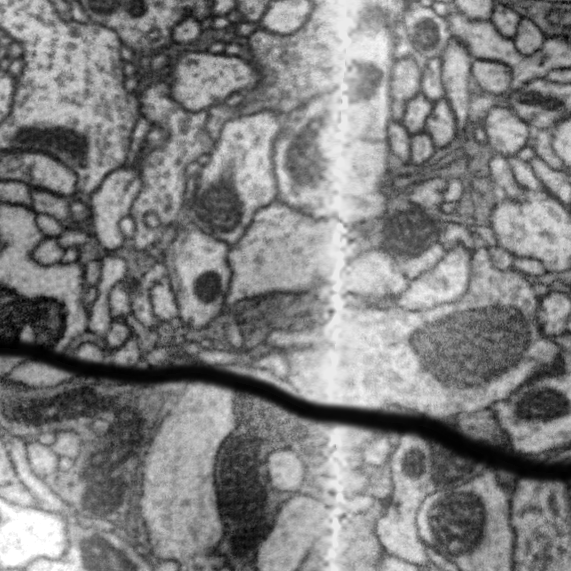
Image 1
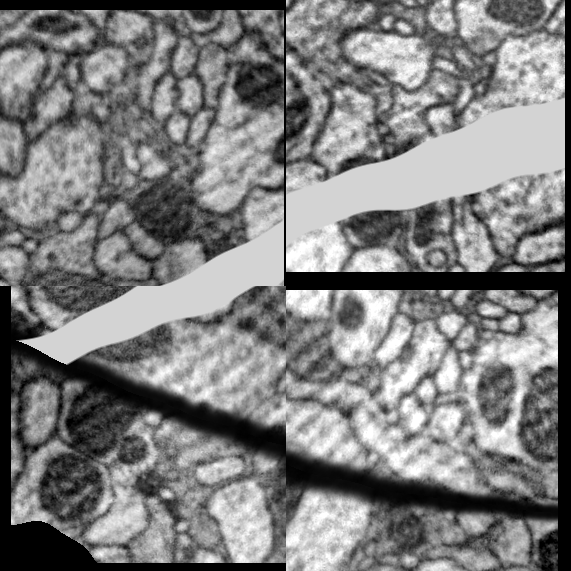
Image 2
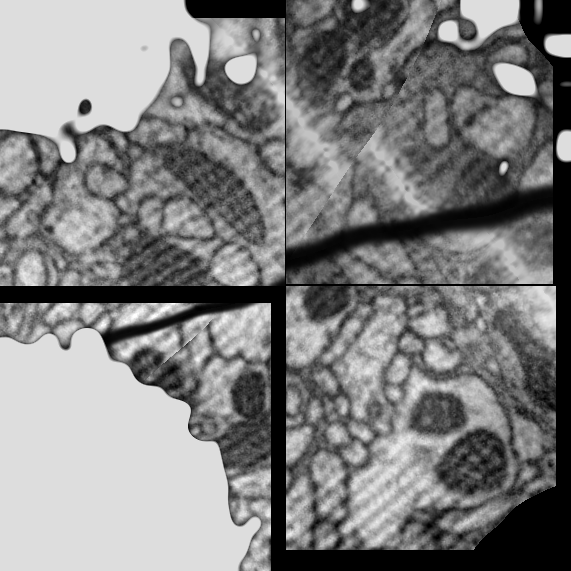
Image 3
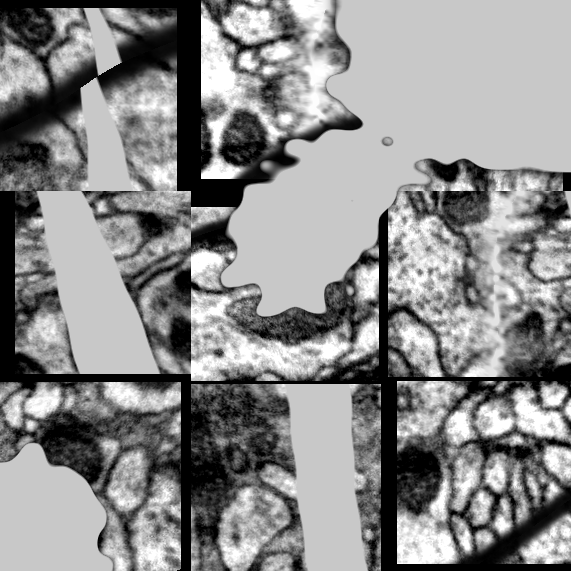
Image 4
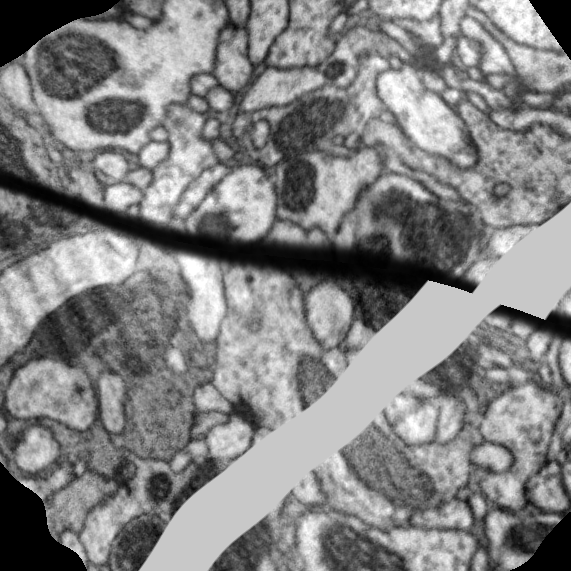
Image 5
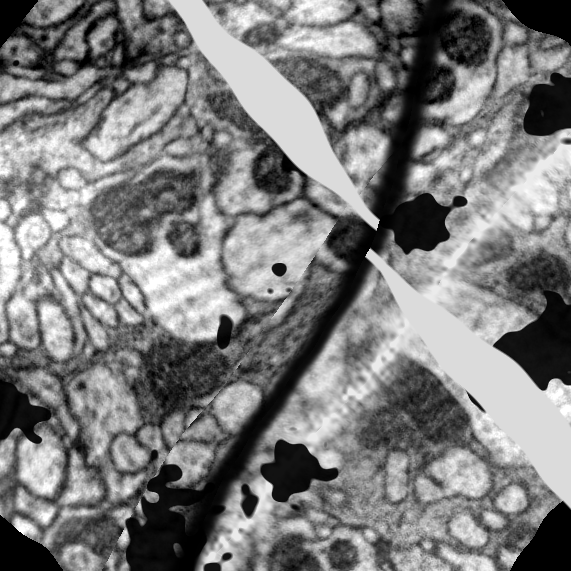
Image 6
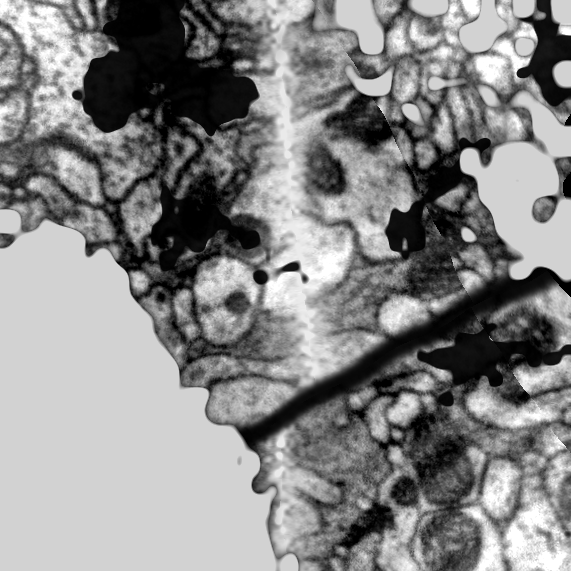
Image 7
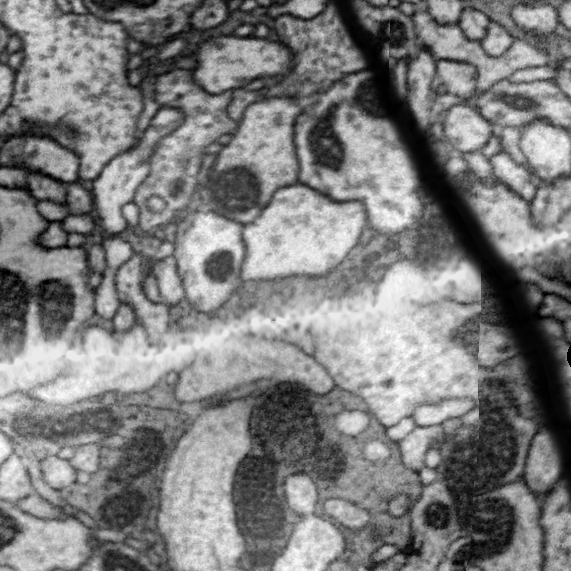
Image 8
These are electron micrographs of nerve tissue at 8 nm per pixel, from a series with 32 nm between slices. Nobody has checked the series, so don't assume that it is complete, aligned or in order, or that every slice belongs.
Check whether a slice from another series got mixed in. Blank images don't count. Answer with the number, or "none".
none

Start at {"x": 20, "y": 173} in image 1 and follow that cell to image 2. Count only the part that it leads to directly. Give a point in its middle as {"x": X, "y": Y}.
{"x": 556, "y": 242}

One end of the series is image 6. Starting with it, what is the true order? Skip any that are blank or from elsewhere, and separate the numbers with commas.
6, 3, 5, 4, 7, 2, 8, 1

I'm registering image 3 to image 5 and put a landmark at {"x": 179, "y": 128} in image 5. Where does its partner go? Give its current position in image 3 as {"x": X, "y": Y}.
{"x": 373, "y": 403}

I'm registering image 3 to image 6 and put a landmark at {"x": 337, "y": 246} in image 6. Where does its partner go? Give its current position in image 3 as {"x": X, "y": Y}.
{"x": 310, "y": 292}

